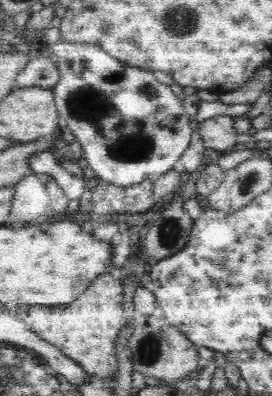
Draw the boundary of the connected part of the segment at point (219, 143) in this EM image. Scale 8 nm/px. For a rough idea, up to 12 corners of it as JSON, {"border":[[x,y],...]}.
{"border":[[218,115],[199,123],[204,144],[226,153],[242,142],[235,118]]}

